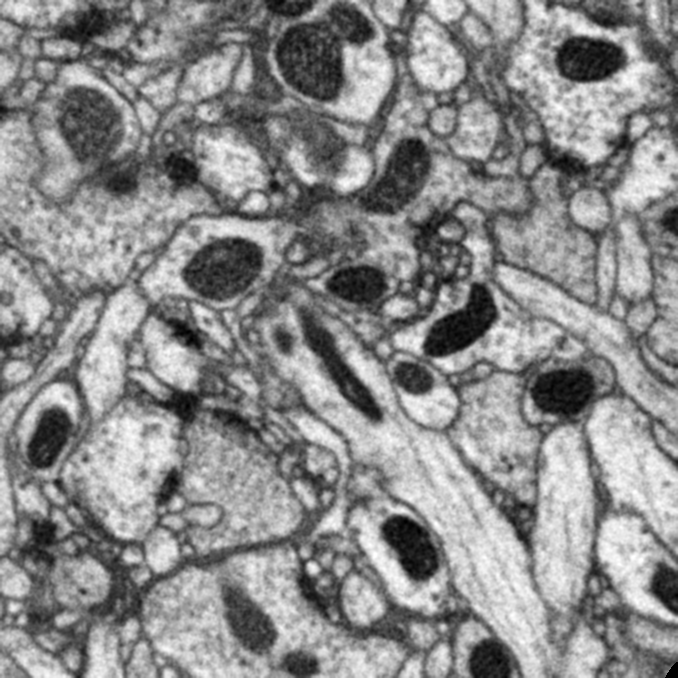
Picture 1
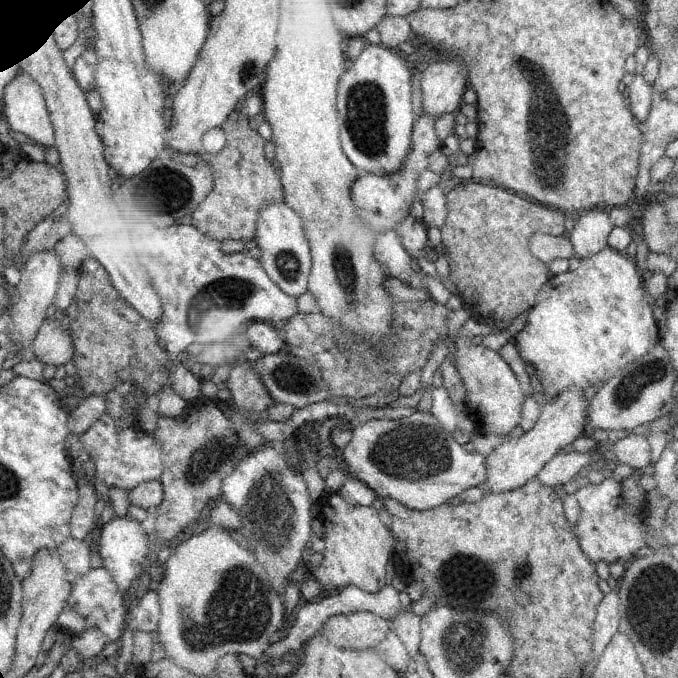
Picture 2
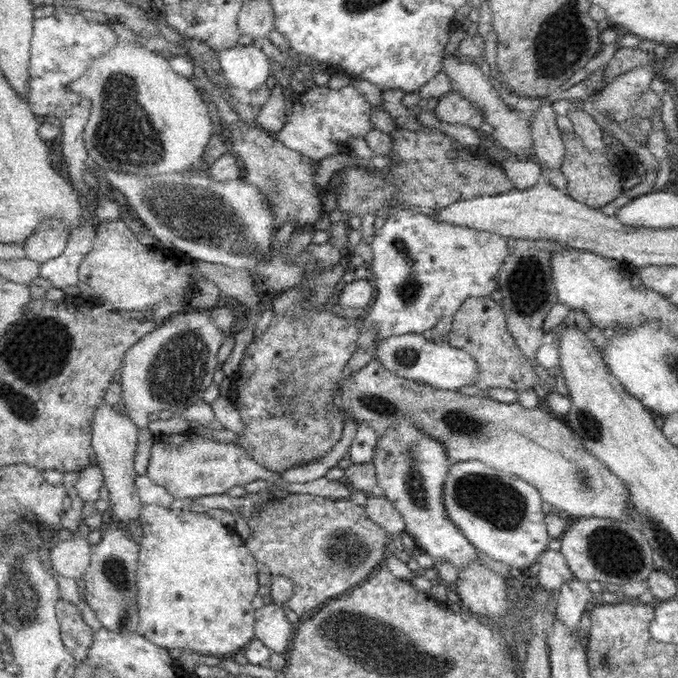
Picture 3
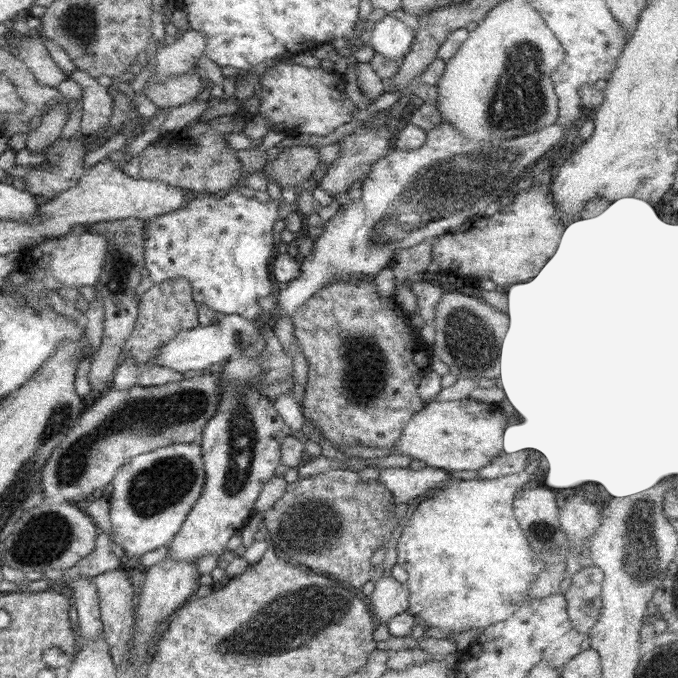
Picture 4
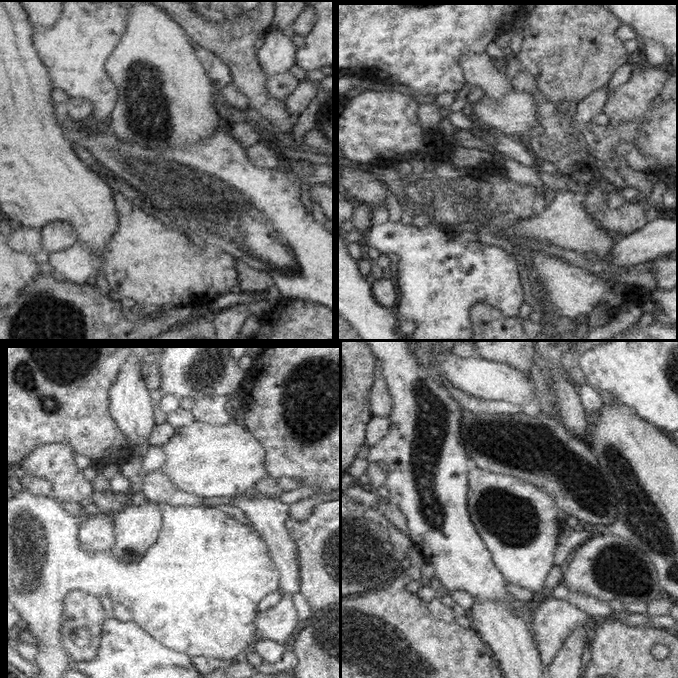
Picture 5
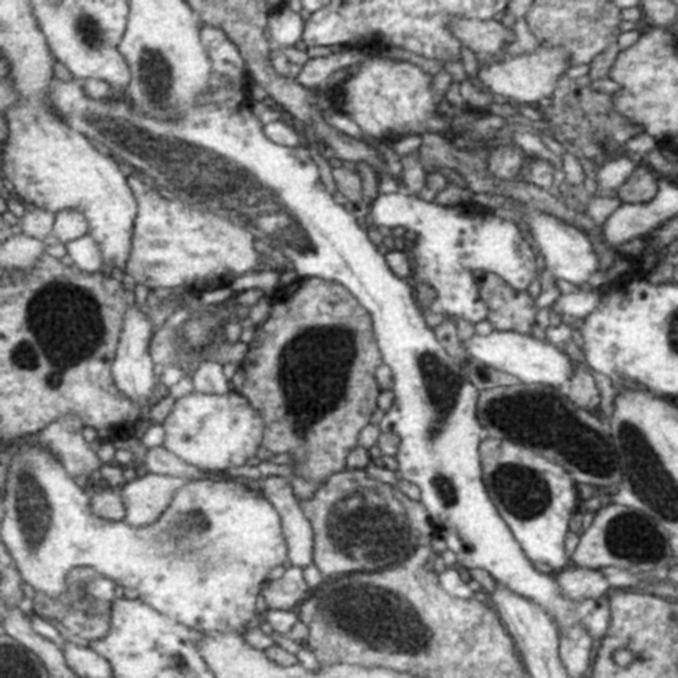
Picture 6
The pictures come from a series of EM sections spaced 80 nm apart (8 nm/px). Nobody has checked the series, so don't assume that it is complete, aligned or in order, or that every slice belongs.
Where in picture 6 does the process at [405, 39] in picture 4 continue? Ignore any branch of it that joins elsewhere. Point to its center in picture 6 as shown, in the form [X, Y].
[287, 27]

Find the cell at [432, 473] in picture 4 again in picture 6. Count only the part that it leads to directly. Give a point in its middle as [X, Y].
[299, 535]

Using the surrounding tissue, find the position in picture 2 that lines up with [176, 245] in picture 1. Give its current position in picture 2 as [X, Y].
[443, 495]

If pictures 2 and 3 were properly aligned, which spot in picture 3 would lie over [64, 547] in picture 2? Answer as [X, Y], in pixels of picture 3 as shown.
[271, 20]

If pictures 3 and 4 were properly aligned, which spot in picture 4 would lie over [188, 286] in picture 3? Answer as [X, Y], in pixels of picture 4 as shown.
[458, 258]

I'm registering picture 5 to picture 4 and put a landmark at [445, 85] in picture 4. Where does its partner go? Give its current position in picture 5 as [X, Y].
[221, 105]

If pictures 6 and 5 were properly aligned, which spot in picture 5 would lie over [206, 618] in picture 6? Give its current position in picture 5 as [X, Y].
[197, 644]

